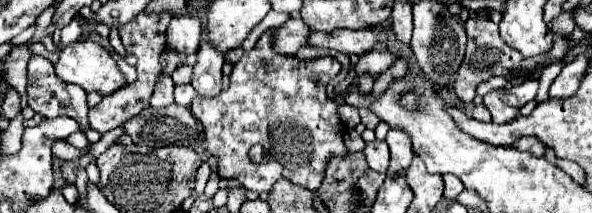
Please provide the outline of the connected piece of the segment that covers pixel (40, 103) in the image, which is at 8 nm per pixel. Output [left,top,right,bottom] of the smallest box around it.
[28,56,88,132]

